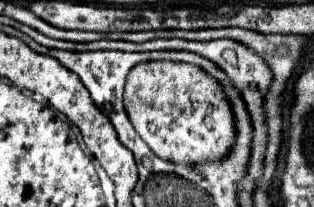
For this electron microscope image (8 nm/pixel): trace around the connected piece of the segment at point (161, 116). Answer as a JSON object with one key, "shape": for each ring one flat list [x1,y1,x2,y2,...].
{"shape":[[144,62,132,68,130,84,124,90,124,106,126,112,140,134,140,138,164,160,172,160,178,164,196,164,202,160,216,160,230,152,234,140,234,116,228,100,220,92,220,86,212,76,196,68,194,64,180,62]]}

